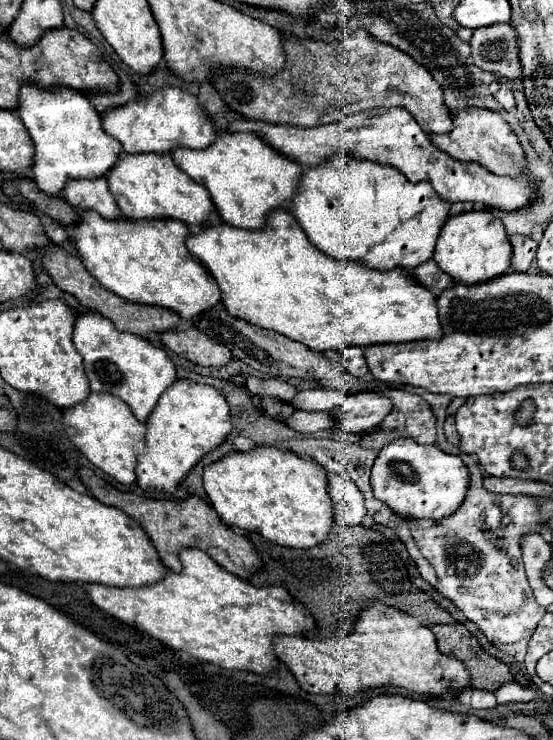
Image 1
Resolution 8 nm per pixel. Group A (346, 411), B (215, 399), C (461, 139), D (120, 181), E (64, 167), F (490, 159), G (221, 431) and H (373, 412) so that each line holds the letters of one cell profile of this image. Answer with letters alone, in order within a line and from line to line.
A H
B G
C F
D
E

